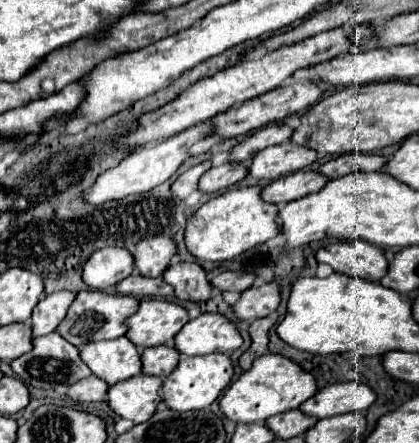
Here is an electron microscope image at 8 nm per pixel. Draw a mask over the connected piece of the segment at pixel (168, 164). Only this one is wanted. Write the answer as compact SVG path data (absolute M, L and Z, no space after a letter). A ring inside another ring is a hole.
M211 122L191 126L191 130L183 130L183 132L175 134L175 136L171 136L167 140L151 144L149 148L147 146L137 148L135 152L125 156L125 160L119 162L115 168L109 168L103 174L99 174L99 178L93 182L93 186L89 186L83 192L83 202L89 202L89 204L97 206L97 204L103 204L107 200L119 200L119 198L125 198L129 194L141 194L141 192L147 192L147 190L155 188L157 184L165 182L171 174L175 174L175 170L183 164L183 160L189 158L189 154L187 154L189 148L197 140L207 138L207 134L213 134Z

